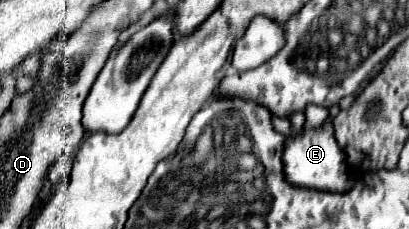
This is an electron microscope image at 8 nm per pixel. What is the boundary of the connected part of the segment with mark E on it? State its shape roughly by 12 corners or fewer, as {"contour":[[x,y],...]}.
{"contour":[[308,104],[305,132],[287,138],[287,180],[347,192],[345,152],[327,132],[327,108]]}

